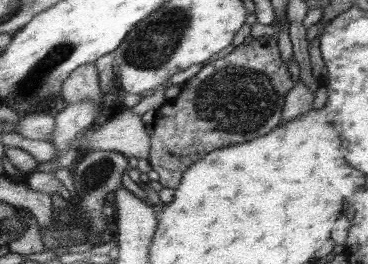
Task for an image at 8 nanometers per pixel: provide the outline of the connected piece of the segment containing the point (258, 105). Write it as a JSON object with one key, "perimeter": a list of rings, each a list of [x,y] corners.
{"perimeter":[[[274,35],[258,37],[244,45],[240,43],[222,59],[216,59],[212,63],[208,61],[208,65],[200,69],[200,73],[182,83],[180,93],[174,101],[166,99],[164,105],[154,111],[154,129],[148,137],[150,147],[146,161],[152,167],[152,171],[158,173],[160,187],[174,191],[182,179],[182,173],[210,151],[232,147],[238,143],[248,143],[252,139],[270,135],[270,131],[274,131],[282,121],[282,103],[292,87],[294,85],[288,77],[288,65],[280,57],[278,39]]]}

